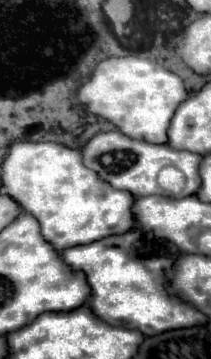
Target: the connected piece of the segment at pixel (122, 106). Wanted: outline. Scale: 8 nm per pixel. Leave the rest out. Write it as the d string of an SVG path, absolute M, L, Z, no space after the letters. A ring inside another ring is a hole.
M138 56L124 58L106 58L102 60L90 80L80 86L78 100L92 112L106 120L110 120L122 134L134 140L146 140L150 144L166 144L168 142L168 126L174 116L174 110L188 96L184 82L162 68L152 60L144 60Z

